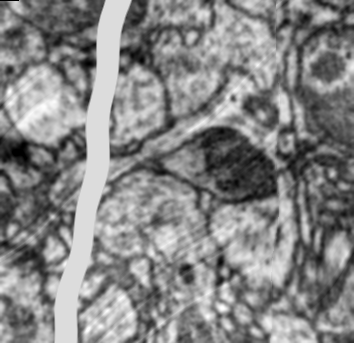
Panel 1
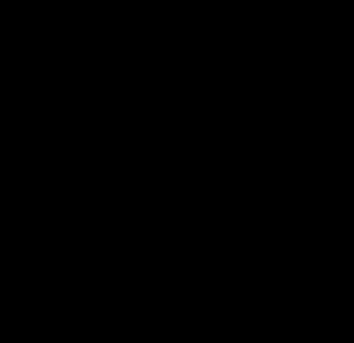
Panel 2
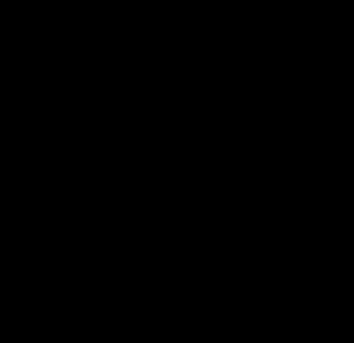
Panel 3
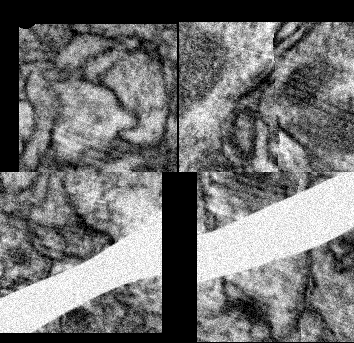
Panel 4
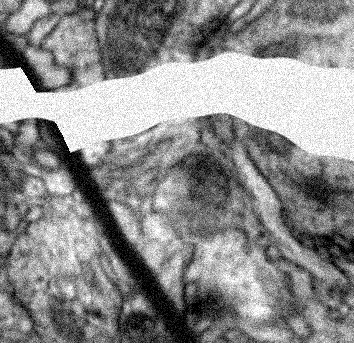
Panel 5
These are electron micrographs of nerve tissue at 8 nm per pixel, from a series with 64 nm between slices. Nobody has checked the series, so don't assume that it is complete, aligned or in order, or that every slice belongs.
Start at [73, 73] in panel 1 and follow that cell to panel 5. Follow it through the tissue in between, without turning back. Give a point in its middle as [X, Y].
[45, 26]

